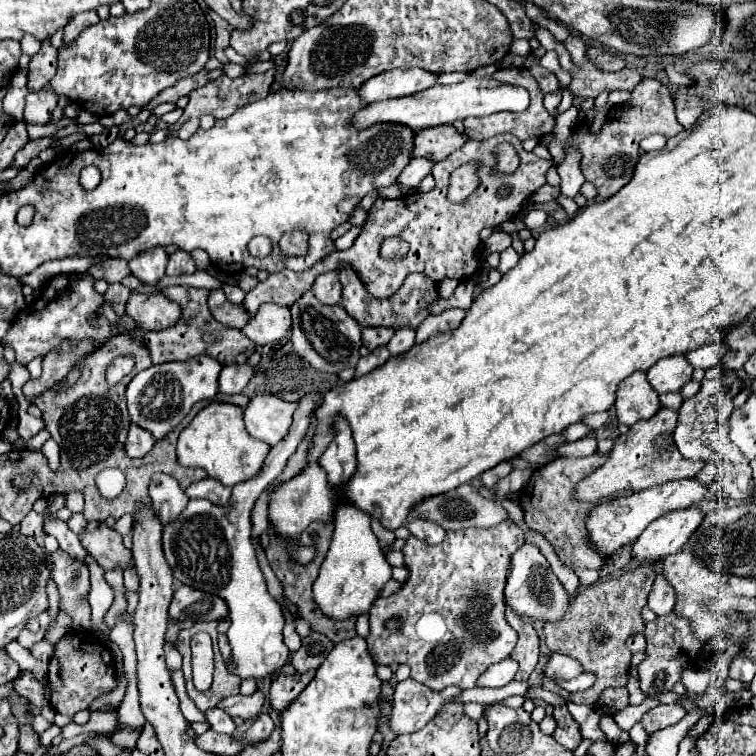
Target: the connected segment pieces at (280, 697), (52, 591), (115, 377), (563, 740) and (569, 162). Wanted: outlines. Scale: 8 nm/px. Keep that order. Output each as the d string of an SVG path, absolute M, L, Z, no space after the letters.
M315 671L307 673L293 673L293 675L281 675L271 683L269 691L269 701L277 713L281 713L305 687L307 683L315 677Z
M49 581L49 583L47 583L47 595L50 608L50 619L56 620L59 612L59 593L57 585L55 585L53 581Z
M121 355L121 357L113 359L111 365L109 365L109 369L107 369L107 381L109 381L109 385L117 385L131 371L133 371L133 357Z
M567 707L555 709L555 711L553 711L553 719L557 721L557 729L555 729L555 733L553 733L553 739L555 739L559 745L567 747L569 751L575 751L577 745L581 743L581 739L583 739L581 733L579 733L577 721L571 717L571 713L567 711Z
M575 149L565 151L565 161L557 167L559 177L561 177L561 193L565 197L575 199L579 193L579 187L585 183L585 177L579 169L579 153Z

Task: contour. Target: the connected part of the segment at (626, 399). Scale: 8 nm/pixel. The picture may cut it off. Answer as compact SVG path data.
M633 373L633 377L627 377L625 381L621 381L617 389L617 399L615 399L619 423L625 423L627 427L631 427L637 421L653 417L653 413L657 413L659 407L661 407L659 395L647 383L645 373Z

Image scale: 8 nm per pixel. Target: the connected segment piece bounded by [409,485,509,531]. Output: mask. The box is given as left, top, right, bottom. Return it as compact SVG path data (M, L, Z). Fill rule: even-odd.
M461 485L457 489L453 489L453 493L445 493L445 495L439 495L439 497L429 497L425 501L421 501L421 505L415 505L413 507L413 513L409 513L409 517L417 517L417 519L429 519L437 525L441 525L445 531L449 529L467 529L467 527L493 527L507 517L507 513L495 505L493 501L487 501L483 497L479 497L477 489L471 487L471 485Z

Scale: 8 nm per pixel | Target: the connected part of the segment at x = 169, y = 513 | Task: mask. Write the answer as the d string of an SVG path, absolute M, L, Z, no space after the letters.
M165 473L153 475L149 485L149 495L153 499L153 509L161 525L169 525L169 521L175 521L183 513L189 501L185 491L181 491L179 483Z

